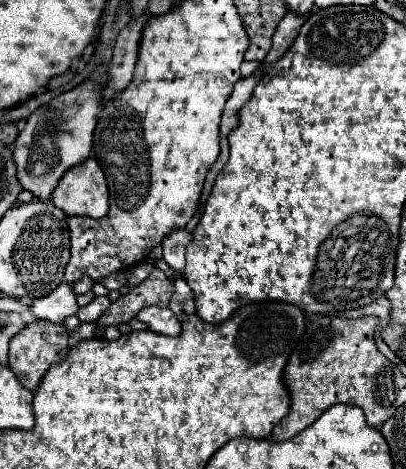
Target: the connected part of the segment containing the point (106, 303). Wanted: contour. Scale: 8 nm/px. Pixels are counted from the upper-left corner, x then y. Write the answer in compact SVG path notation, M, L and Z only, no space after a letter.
M97 296L93 298L93 302L89 302L87 306L79 308L77 312L77 318L81 322L97 322L97 318L111 306L111 300L107 296Z

